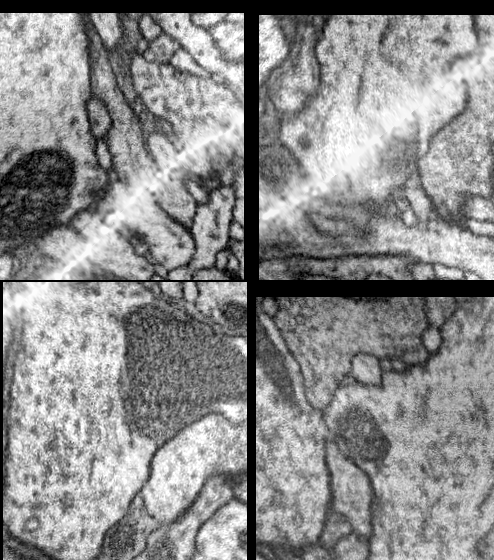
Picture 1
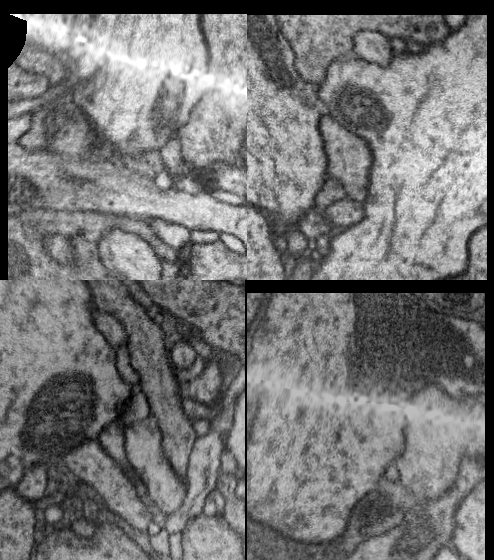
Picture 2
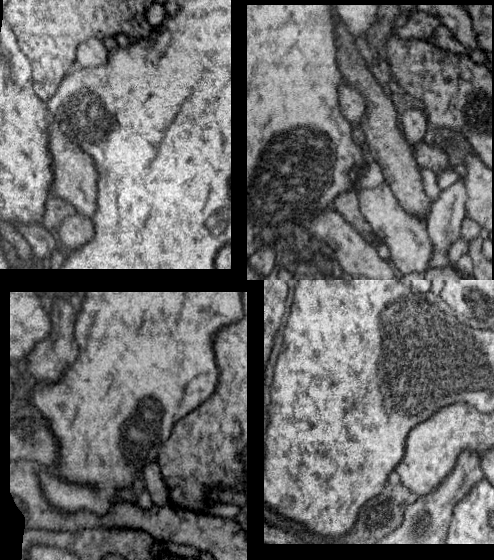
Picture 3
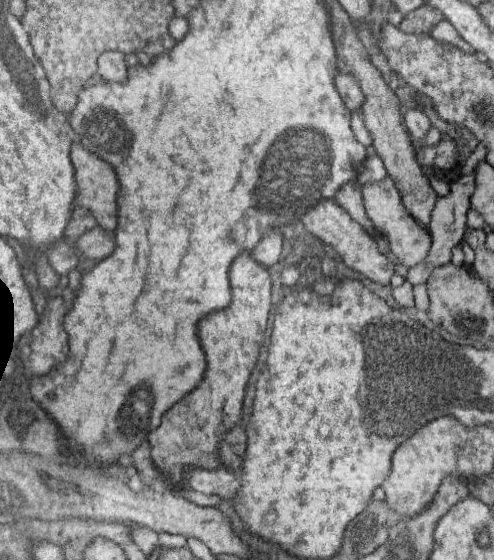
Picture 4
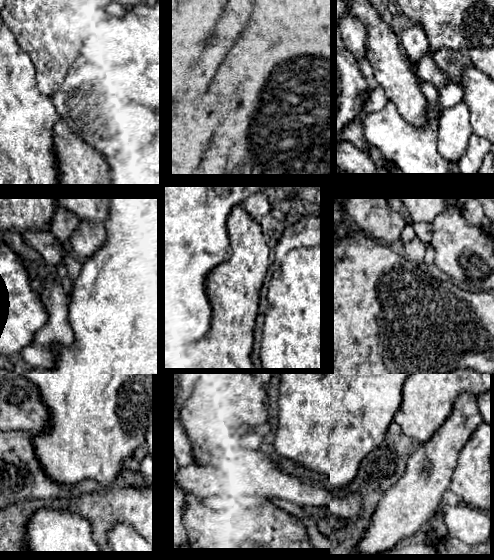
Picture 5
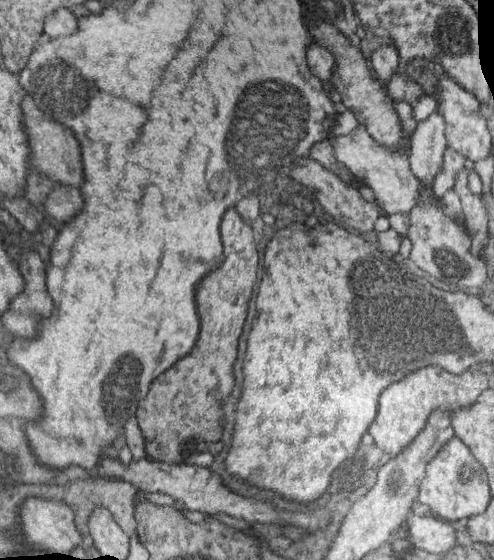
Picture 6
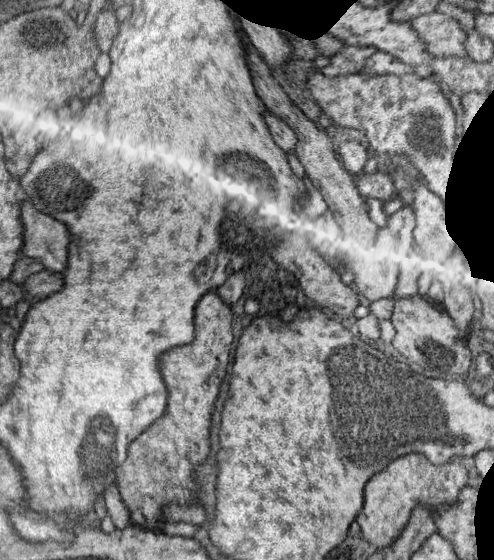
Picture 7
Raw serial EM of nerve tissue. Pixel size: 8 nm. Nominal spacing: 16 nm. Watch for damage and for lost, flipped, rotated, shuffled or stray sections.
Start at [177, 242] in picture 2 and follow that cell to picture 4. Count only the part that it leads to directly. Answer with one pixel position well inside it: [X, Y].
[145, 540]

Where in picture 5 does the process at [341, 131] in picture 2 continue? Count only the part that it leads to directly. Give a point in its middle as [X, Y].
[81, 173]

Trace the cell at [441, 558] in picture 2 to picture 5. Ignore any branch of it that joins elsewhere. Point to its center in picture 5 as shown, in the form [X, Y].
[468, 525]

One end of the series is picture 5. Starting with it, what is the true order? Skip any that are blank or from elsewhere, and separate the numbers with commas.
5, 6, 3, 7, 1, 4, 2

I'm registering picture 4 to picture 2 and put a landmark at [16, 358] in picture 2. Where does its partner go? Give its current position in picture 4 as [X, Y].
[251, 112]

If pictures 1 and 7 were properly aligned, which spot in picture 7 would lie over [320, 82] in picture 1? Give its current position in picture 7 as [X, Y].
[21, 376]

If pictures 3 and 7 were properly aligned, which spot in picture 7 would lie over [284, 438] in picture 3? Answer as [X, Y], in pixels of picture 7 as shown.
[239, 483]

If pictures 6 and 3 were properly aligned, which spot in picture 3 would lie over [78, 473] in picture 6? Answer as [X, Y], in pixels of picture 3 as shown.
[89, 519]

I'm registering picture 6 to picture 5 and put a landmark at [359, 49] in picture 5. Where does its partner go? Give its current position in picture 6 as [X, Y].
[326, 78]

